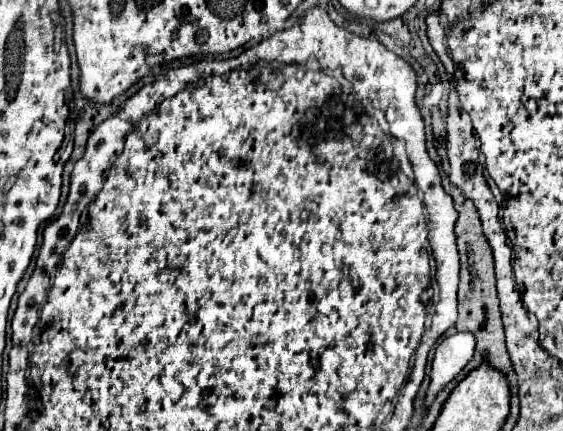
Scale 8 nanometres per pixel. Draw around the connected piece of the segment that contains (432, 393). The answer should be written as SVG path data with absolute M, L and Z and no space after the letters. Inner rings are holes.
M470 332L448 336L438 344L432 360L432 370L430 370L430 386L424 398L426 410L432 406L436 396L444 390L444 386L450 384L472 360L474 348L476 348L476 338Z

